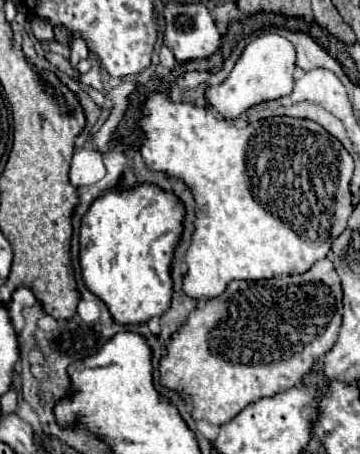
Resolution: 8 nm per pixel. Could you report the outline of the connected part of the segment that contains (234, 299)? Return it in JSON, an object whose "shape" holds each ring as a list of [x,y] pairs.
{"shape":[[[329,259],[315,263],[303,275],[291,275],[287,279],[231,281],[219,297],[193,309],[183,327],[171,335],[167,353],[159,361],[159,381],[169,391],[191,397],[191,417],[195,421],[205,419],[213,425],[223,425],[241,407],[299,385],[313,363],[335,345],[341,327],[341,309],[341,279]]]}

